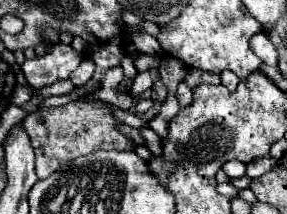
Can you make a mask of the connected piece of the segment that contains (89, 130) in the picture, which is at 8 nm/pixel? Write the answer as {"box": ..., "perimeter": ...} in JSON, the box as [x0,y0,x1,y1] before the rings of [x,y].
{"box":[22,101,132,179],"perimeter":[[[72,101],[64,107],[40,109],[30,113],[22,121],[22,125],[32,141],[36,153],[36,175],[40,179],[50,177],[62,161],[76,159],[80,155],[88,155],[98,149],[116,149],[116,151],[132,149],[132,141],[116,129],[116,119],[108,111],[108,107],[100,101]]]}

